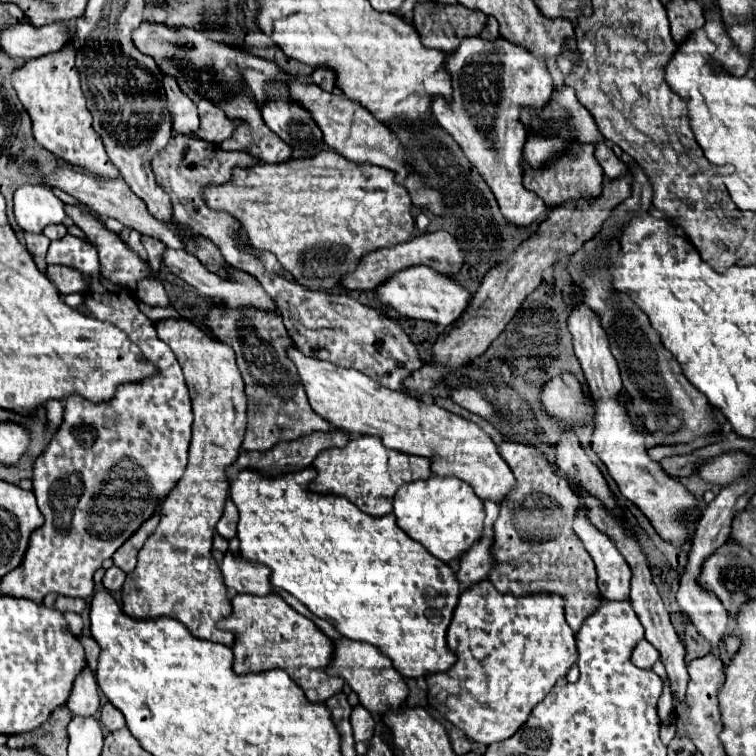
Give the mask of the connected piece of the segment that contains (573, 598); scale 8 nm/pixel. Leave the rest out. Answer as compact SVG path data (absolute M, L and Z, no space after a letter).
M501 445L499 453L515 473L517 489L503 499L499 519L495 521L493 555L497 559L497 571L489 579L499 593L515 597L533 593L561 595L567 623L577 633L601 603L595 563L571 527L581 499L567 479L555 473L553 465L535 445Z

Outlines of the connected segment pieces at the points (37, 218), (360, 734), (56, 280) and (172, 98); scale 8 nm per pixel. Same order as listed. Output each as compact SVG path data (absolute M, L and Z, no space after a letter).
M21 185L15 191L15 219L21 231L41 233L49 223L63 223L67 217L63 201L45 185Z
M357 705L353 709L353 713L351 713L351 727L353 727L355 741L367 741L373 735L375 719L373 719L373 715L365 707Z
M49 265L49 267L45 269L45 275L47 275L49 281L53 281L53 285L61 291L61 295L77 293L77 291L81 291L81 287L85 287L85 283L81 281L81 273L77 273L75 269L69 269L69 267Z
M165 77L163 87L167 93L167 107L173 119L173 131L177 135L195 135L195 131L199 129L199 113L195 103L181 91L175 79Z

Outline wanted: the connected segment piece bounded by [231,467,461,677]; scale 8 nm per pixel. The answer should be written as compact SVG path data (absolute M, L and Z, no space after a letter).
M315 467L275 477L261 475L257 469L243 469L237 475L231 483L231 501L239 509L237 537L241 541L241 557L247 563L269 567L273 587L291 593L313 615L327 619L343 637L377 647L393 661L393 667L401 675L423 677L449 669L457 657L447 647L445 631L461 593L453 569L429 555L421 543L413 541L397 525L393 513L369 517L345 497L309 491L315 475Z

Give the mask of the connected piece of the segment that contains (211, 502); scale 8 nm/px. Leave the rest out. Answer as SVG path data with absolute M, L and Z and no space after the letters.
M165 319L157 323L157 335L173 349L183 369L195 417L193 437L187 469L163 499L161 523L141 547L135 571L127 575L121 605L129 617L175 617L185 623L195 637L231 647L235 633L217 627L221 617L231 615L233 607L219 565L211 554L211 541L229 491L225 467L237 459L245 435L245 387L235 365L233 349L217 337L207 335L195 323Z

